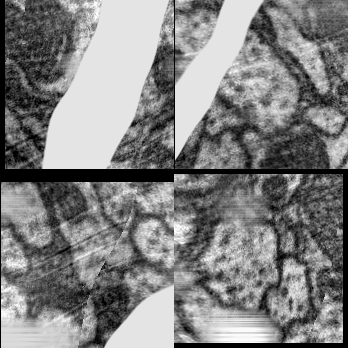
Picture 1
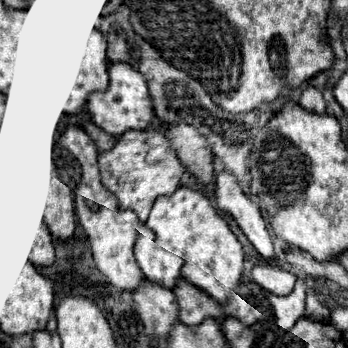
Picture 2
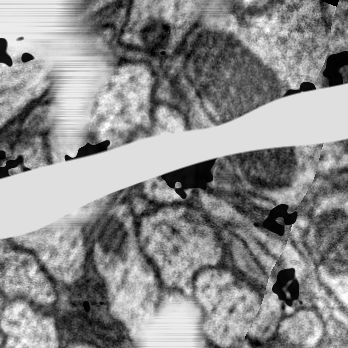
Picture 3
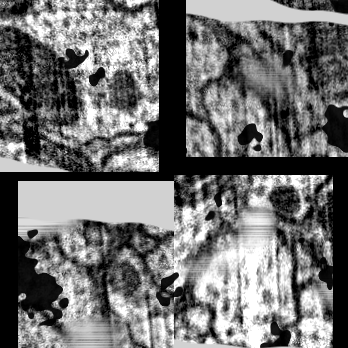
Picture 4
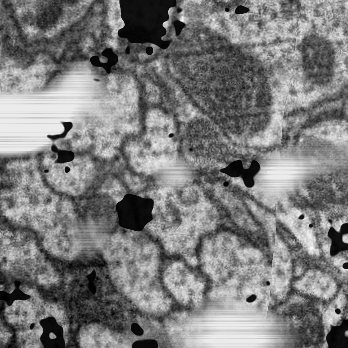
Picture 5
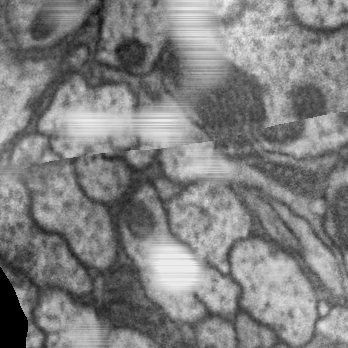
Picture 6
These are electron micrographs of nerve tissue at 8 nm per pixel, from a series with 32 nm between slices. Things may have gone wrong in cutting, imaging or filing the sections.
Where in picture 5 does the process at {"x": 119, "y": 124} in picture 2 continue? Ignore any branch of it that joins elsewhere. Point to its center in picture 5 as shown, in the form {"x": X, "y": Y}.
{"x": 158, "y": 151}

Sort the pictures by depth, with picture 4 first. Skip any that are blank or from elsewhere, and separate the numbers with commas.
4, 3, 6, 5, 1, 2

